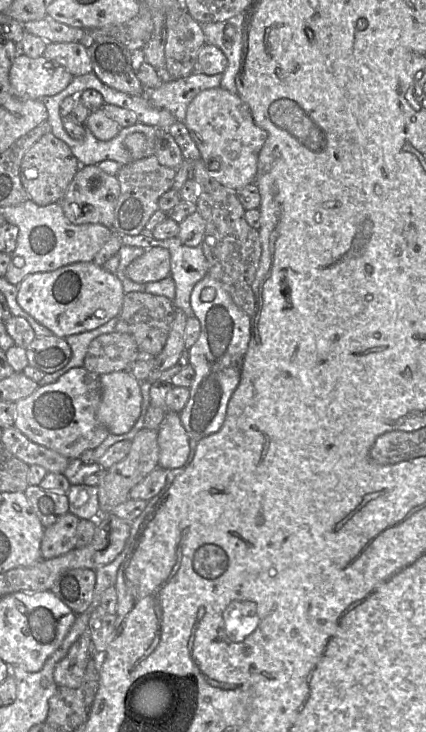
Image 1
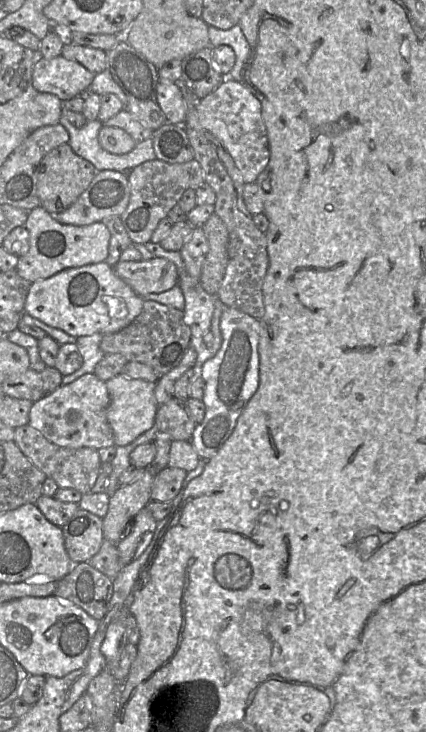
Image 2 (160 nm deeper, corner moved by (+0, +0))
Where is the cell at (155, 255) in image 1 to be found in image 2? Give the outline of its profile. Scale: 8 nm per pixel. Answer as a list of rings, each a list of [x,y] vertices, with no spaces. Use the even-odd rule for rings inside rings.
[[[165,258],[120,261],[113,267],[113,270],[140,296],[165,292],[179,282],[176,265]]]

